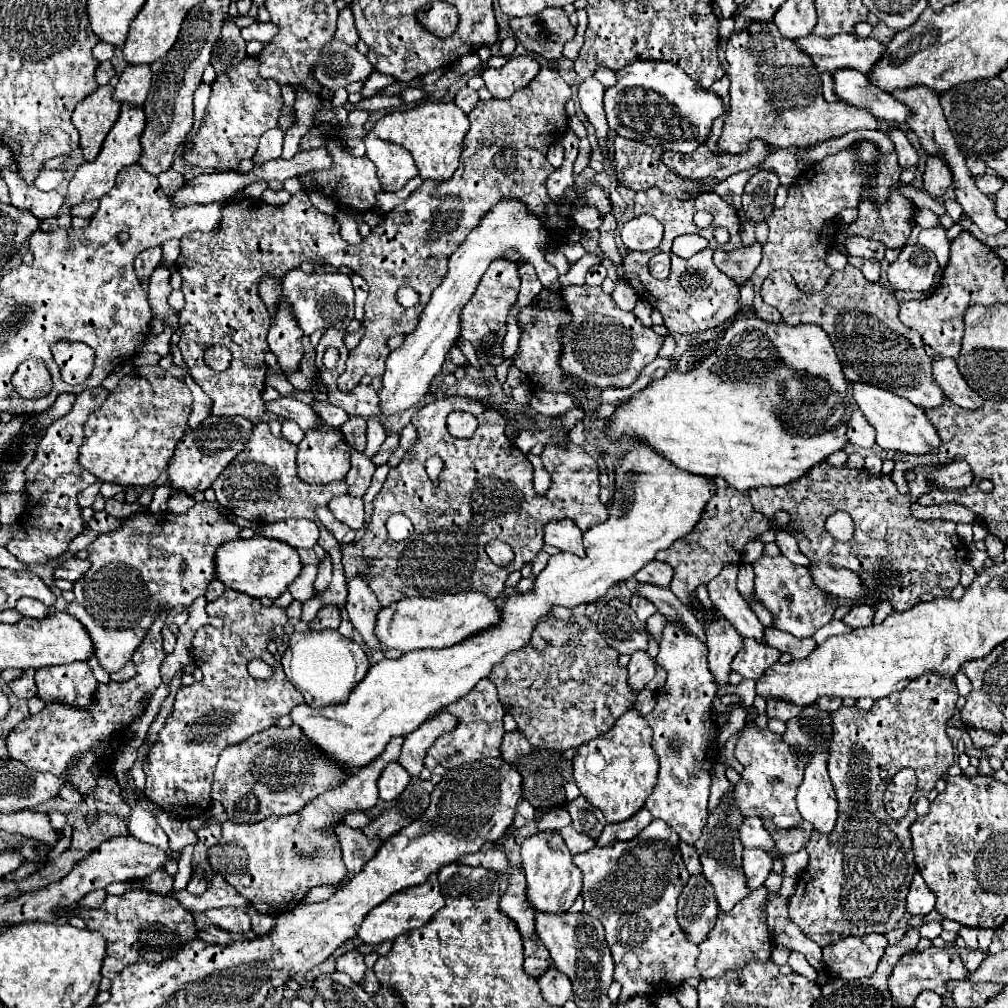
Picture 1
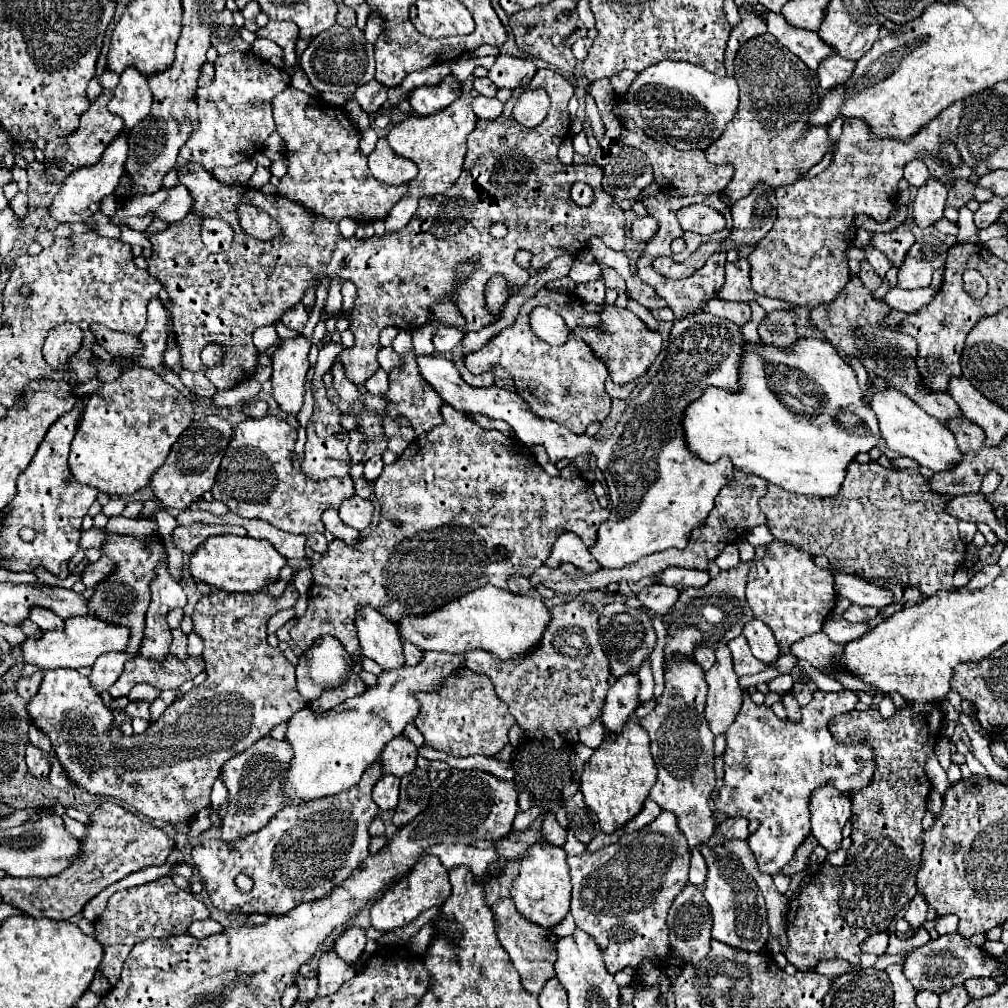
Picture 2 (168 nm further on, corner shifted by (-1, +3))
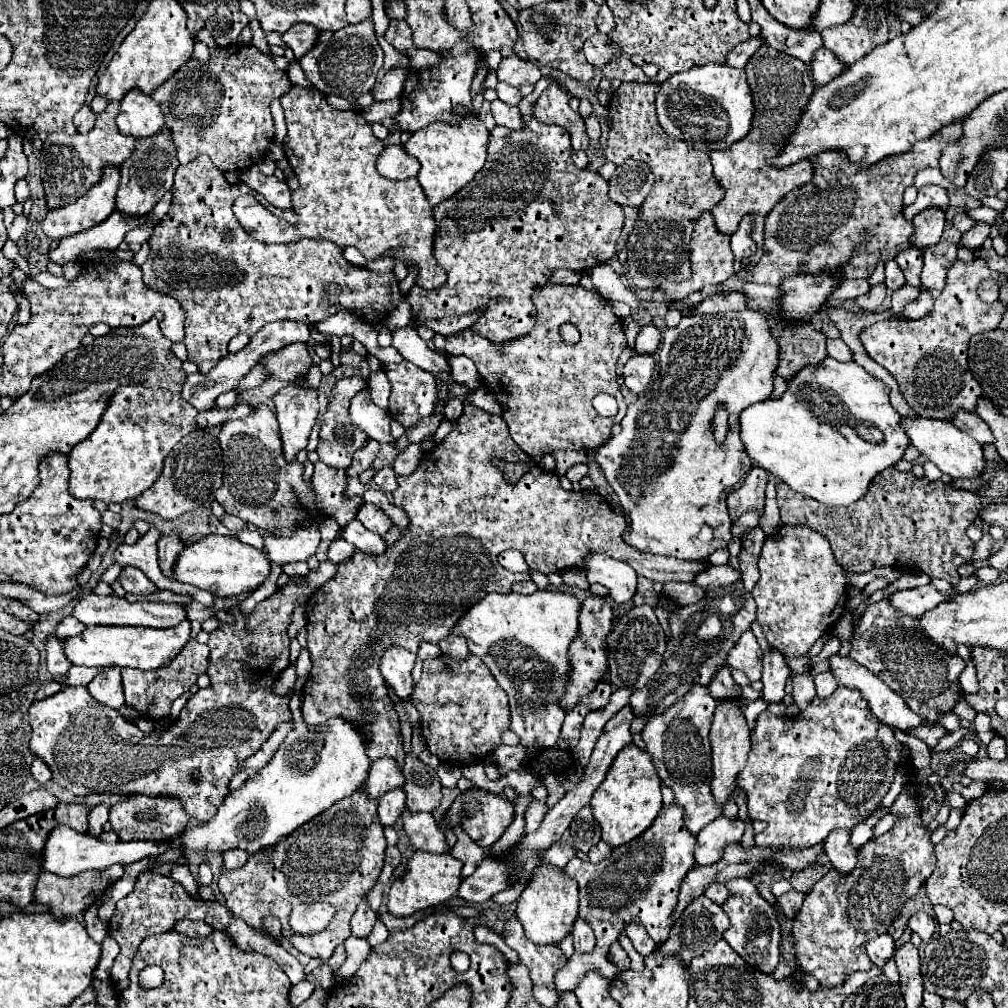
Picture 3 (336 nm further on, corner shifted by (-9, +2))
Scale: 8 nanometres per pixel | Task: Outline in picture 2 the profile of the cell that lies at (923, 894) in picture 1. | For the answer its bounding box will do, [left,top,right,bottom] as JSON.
[905,894,927,928]

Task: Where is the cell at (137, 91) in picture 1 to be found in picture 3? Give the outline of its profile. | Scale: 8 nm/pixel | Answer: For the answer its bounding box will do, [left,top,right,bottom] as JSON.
[117,89,165,137]

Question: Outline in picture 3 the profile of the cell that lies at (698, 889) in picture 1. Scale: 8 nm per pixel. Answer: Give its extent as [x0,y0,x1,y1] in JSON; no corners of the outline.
[657,895,729,965]

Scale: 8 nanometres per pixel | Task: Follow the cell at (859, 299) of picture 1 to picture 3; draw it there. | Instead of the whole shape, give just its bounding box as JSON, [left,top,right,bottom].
[951,409,993,443]

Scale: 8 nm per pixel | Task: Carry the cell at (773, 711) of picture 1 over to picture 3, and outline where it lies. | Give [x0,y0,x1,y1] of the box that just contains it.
[813,671,837,697]

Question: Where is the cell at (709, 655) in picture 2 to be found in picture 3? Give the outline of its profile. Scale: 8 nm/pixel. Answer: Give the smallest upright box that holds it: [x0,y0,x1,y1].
[709,665,741,701]

